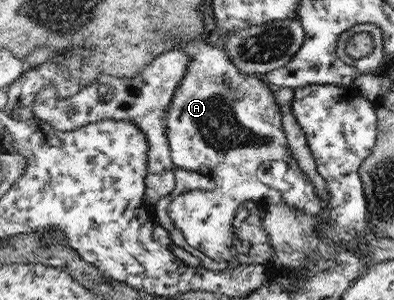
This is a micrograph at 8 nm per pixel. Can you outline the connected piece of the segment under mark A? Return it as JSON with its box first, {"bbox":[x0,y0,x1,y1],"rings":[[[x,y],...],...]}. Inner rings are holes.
{"bbox":[167,39,322,261],"rings":[[[196,39],[189,41],[187,44],[182,42],[181,44],[176,45],[179,49],[183,49],[186,53],[189,53],[192,56],[193,62],[190,62],[188,71],[180,84],[179,90],[176,92],[174,101],[172,101],[172,107],[168,110],[167,113],[167,126],[168,126],[168,135],[170,140],[170,147],[172,150],[172,157],[175,161],[175,164],[180,169],[187,169],[188,171],[198,172],[198,174],[205,177],[211,183],[210,187],[200,187],[195,191],[186,192],[174,199],[172,206],[170,206],[170,215],[173,221],[177,226],[183,231],[187,242],[190,246],[193,246],[197,250],[200,250],[204,255],[208,256],[214,261],[233,261],[236,257],[235,248],[232,247],[232,236],[233,236],[233,223],[234,218],[236,218],[236,210],[244,202],[249,200],[255,201],[260,205],[266,204],[286,204],[294,210],[302,210],[304,214],[308,214],[313,217],[317,217],[320,212],[322,212],[322,200],[319,198],[318,193],[316,192],[316,187],[311,183],[311,180],[308,180],[306,173],[299,167],[298,160],[291,154],[290,145],[287,143],[286,132],[283,130],[282,124],[282,109],[279,107],[278,101],[274,101],[274,93],[270,95],[270,89],[264,81],[252,77],[252,75],[245,74],[240,72],[236,63],[233,63],[232,59],[229,58],[229,55],[226,55],[224,51],[208,45],[208,40],[204,41],[203,39]],[[266,161],[286,161],[288,165],[288,170],[286,173],[282,173],[280,177],[270,177],[270,179],[282,179],[280,181],[280,187],[276,185],[276,181],[266,181],[266,187],[260,181],[260,175],[256,171],[260,169],[262,163]]]}

